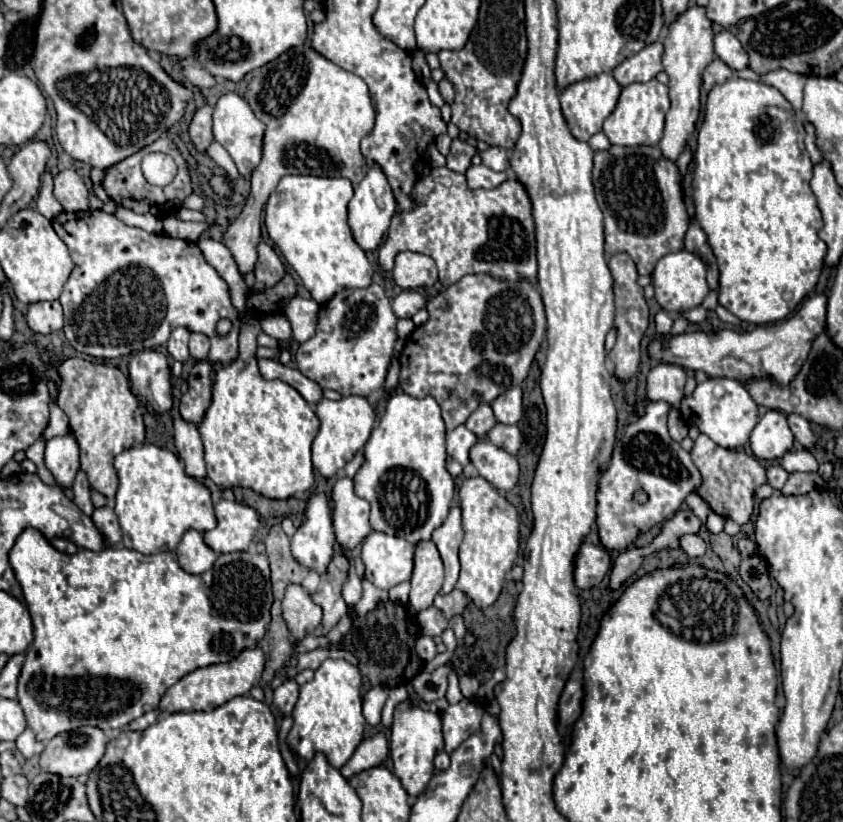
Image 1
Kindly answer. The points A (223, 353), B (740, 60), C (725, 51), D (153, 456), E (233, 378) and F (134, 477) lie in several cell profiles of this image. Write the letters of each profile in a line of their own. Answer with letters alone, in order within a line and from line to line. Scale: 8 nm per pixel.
A
B C
D F
E

